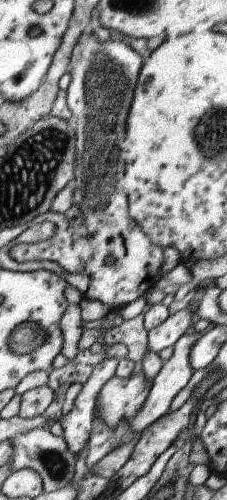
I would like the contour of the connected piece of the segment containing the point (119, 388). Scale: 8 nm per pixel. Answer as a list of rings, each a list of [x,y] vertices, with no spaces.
[[[143,372],[125,380],[110,378],[101,387],[95,408],[107,426],[115,426],[120,420],[128,421],[144,403],[151,383],[145,383]]]

